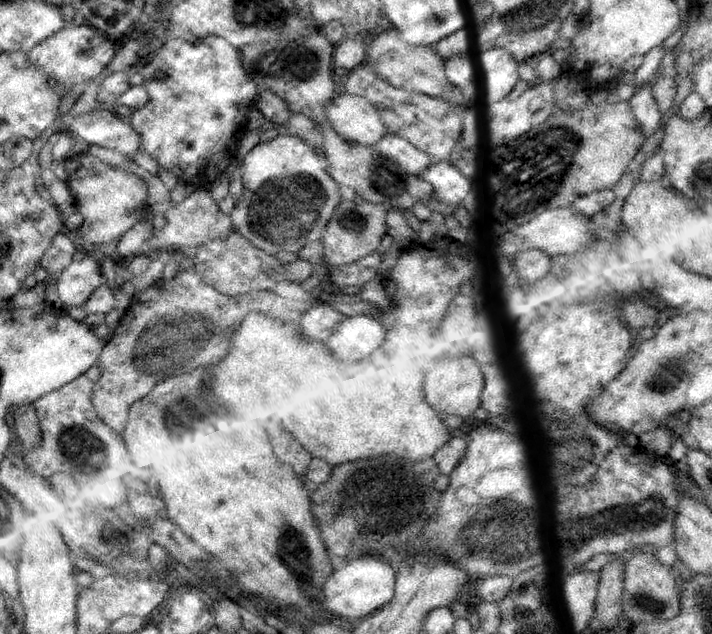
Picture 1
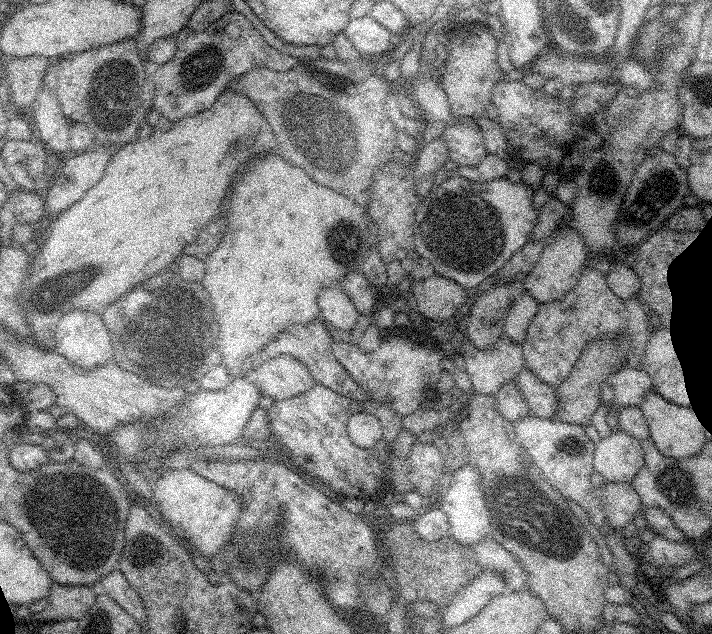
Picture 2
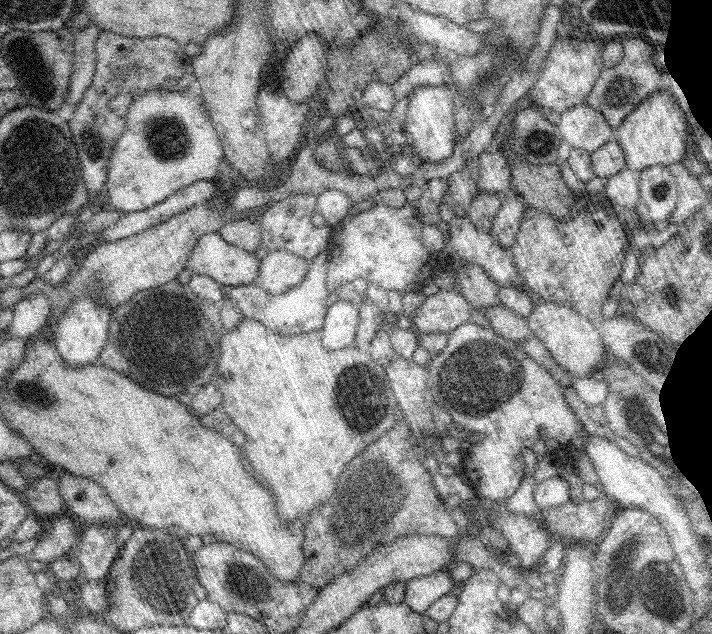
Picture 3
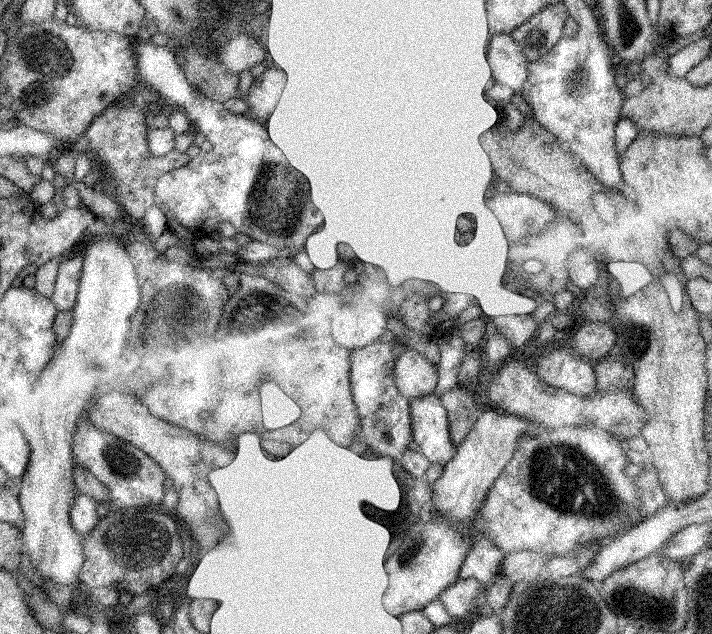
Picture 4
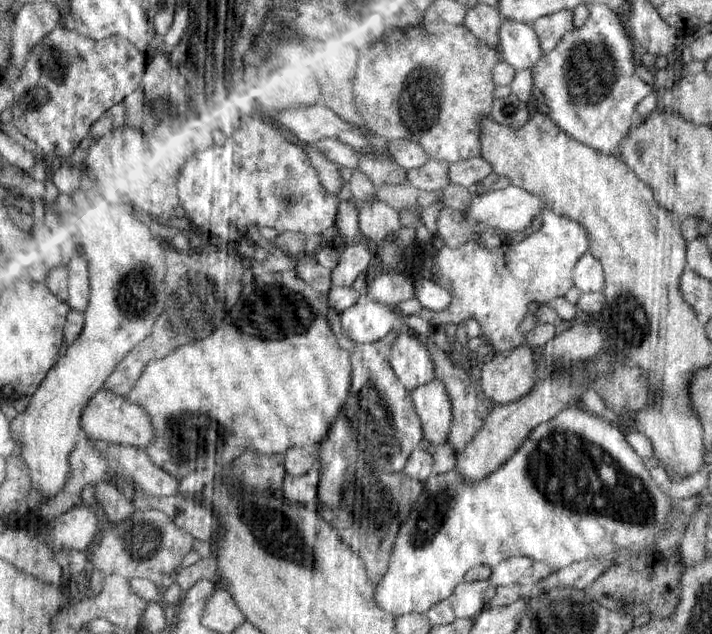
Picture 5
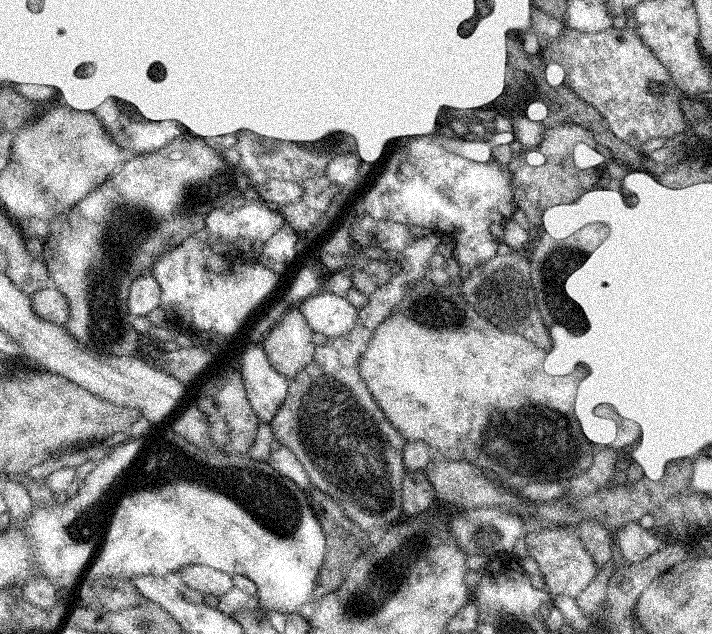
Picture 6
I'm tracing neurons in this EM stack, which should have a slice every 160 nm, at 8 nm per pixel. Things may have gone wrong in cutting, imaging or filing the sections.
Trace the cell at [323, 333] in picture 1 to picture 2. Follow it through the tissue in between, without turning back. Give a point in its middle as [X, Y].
[357, 289]

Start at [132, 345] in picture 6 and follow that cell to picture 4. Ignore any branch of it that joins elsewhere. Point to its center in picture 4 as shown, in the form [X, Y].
[655, 323]

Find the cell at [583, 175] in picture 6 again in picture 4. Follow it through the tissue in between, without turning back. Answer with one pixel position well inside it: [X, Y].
[120, 141]

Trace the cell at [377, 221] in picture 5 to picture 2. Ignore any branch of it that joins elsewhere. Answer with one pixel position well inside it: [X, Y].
[437, 299]

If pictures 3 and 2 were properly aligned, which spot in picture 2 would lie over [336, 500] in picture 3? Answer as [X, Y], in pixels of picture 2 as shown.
[299, 142]

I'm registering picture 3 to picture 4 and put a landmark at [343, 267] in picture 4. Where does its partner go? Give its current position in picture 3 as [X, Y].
[408, 317]

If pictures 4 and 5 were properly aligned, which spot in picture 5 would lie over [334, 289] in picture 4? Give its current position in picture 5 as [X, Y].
[347, 278]

